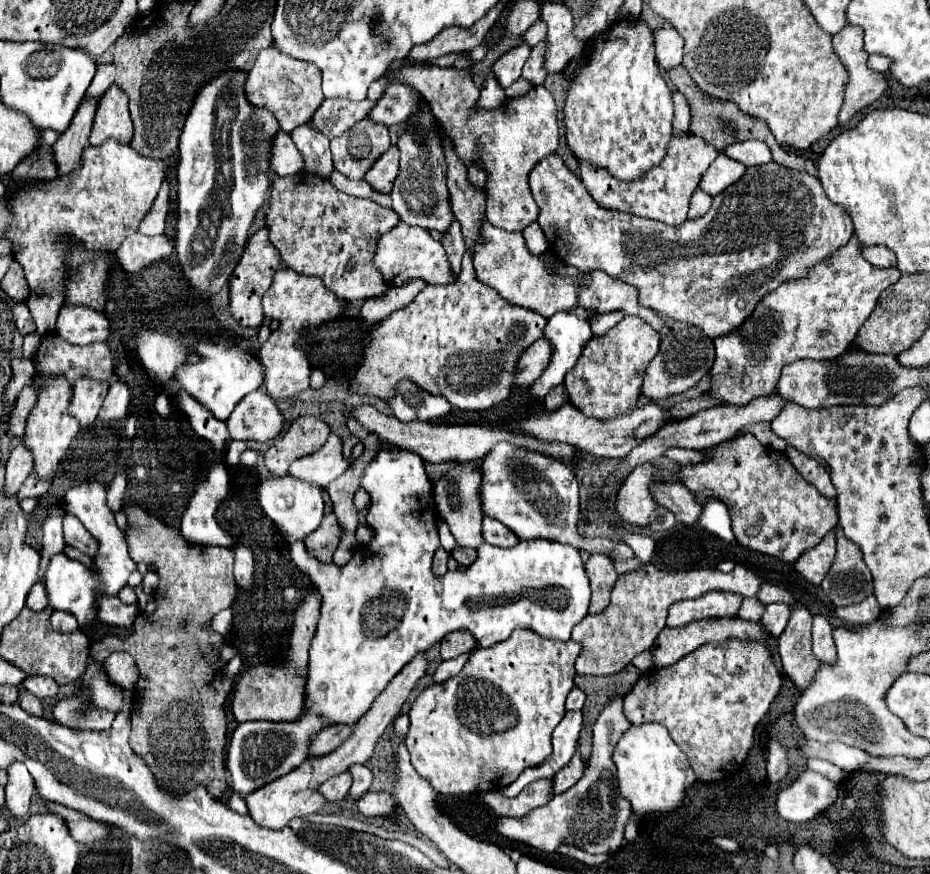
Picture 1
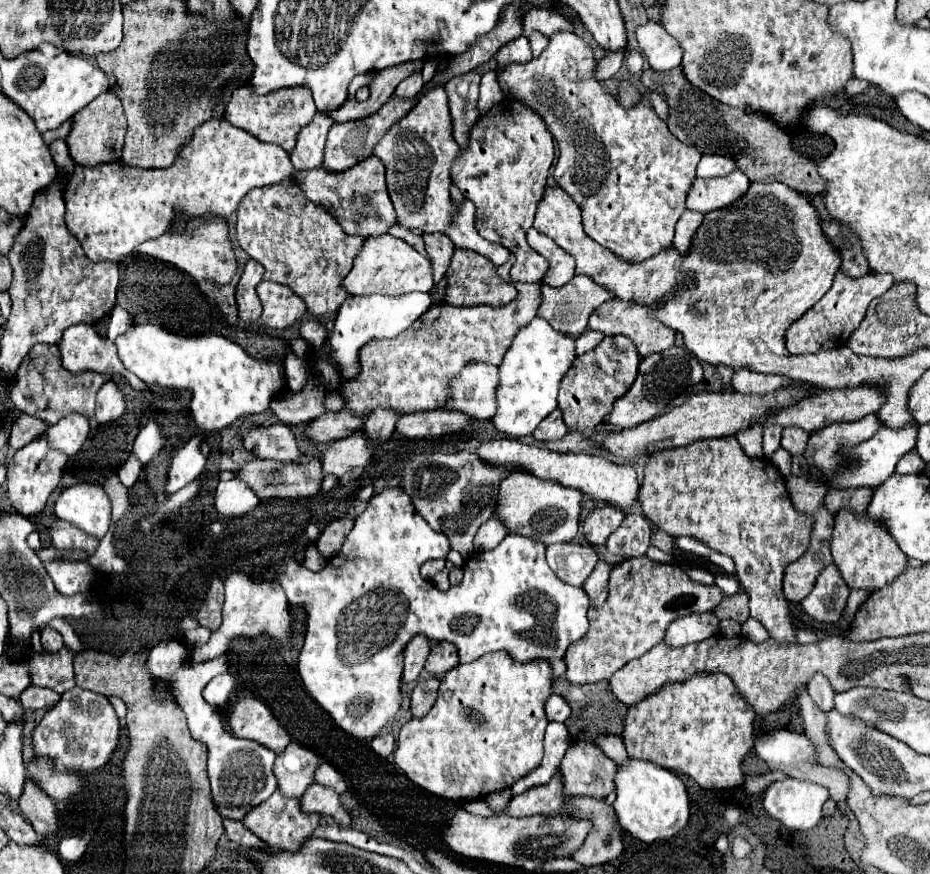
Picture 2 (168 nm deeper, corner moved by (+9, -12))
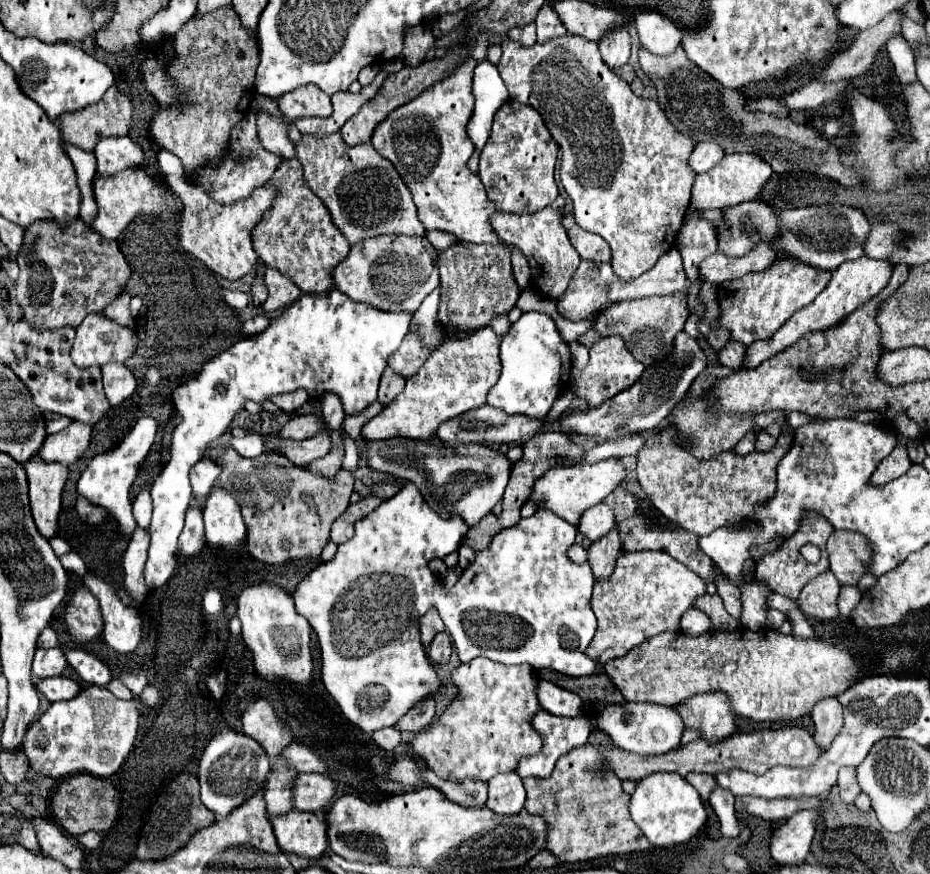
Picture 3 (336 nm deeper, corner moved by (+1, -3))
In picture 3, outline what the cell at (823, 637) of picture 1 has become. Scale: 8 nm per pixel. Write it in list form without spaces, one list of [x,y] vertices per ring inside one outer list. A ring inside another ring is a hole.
[[[836,697],[820,699],[812,709],[812,719],[814,719],[814,741],[822,751],[826,751],[842,729],[844,723],[842,705],[838,703]]]

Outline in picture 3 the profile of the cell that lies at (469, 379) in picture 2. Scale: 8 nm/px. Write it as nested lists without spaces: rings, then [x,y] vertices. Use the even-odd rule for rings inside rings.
[[[484,327],[464,339],[446,339],[430,353],[422,369],[406,381],[406,387],[398,399],[388,403],[380,415],[364,425],[360,437],[364,441],[388,437],[410,437],[418,441],[434,439],[440,423],[486,403],[486,393],[494,387],[502,369],[498,347],[500,339],[490,327]]]

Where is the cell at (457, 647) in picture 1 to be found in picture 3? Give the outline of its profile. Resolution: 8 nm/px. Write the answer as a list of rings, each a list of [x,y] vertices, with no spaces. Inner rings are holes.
[[[438,633],[438,635],[432,639],[430,647],[428,647],[428,657],[430,657],[434,663],[448,663],[450,653],[452,653],[450,635],[448,635],[448,633]]]

